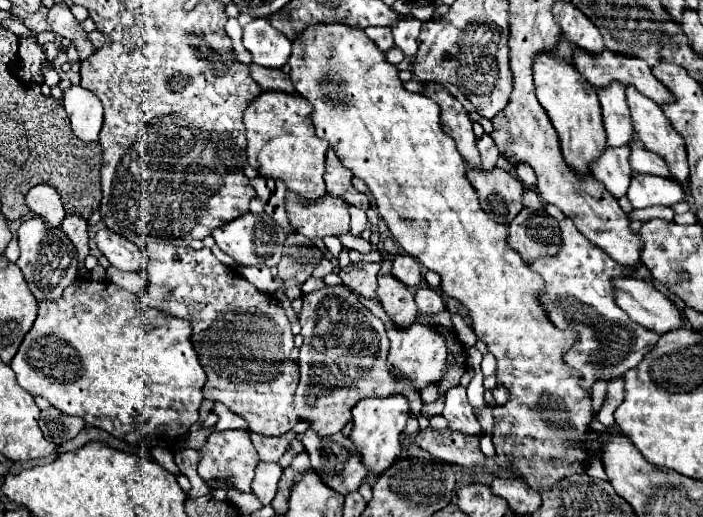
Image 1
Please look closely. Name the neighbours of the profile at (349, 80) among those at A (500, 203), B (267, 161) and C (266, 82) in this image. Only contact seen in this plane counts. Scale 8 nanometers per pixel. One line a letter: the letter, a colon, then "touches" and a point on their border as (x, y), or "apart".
A: touches (479, 202)
B: touches (311, 118)
C: touches (291, 82)

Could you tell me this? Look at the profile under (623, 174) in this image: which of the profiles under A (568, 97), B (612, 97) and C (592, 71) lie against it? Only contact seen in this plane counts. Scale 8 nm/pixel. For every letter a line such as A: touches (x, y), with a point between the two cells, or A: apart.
A: touches (600, 154)
B: touches (617, 146)
C: apart

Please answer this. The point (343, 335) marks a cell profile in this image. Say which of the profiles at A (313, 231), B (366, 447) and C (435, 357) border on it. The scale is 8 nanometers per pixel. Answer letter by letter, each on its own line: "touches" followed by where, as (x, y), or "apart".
A: apart
B: touches (382, 396)
C: touches (387, 349)

